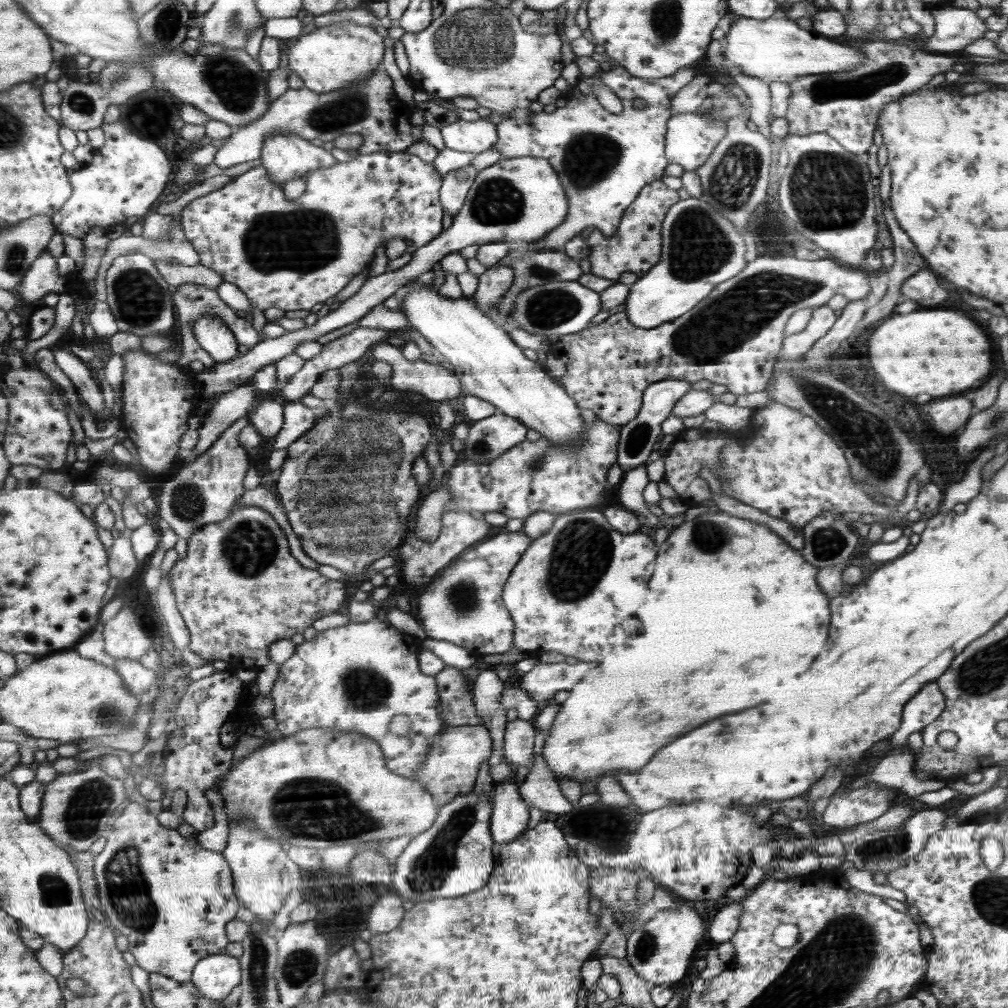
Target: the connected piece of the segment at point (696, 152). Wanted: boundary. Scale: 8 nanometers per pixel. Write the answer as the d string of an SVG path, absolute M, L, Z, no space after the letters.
M704 110L674 115L669 118L668 133L665 137L665 157L670 164L680 164L685 171L695 171L705 164L712 152L725 139L728 124L710 117Z

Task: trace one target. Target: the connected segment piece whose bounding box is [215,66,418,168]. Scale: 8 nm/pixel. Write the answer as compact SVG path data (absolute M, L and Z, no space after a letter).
M380 66L370 74L370 78L358 85L345 87L339 90L334 90L330 93L318 94L316 91L308 90L308 88L300 88L297 90L288 89L280 98L274 100L270 106L269 112L258 121L251 122L252 124L239 128L235 134L228 140L220 150L218 150L215 164L221 168L232 168L236 164L242 162L250 162L260 157L262 146L272 134L296 134L300 138L312 141L318 140L321 144L325 142L333 142L336 138L342 137L344 134L362 134L364 142L358 150L361 154L372 154L380 151L406 151L410 146L418 142L414 139L414 134L410 136L410 122L402 118L402 122L394 116L392 110L400 108L400 104L396 104L394 98L394 90L392 88L392 79L389 72L384 71L384 67Z

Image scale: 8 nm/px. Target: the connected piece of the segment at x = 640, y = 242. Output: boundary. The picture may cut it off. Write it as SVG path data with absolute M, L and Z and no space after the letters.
M661 180L651 182L637 194L637 200L625 211L612 236L602 234L597 228L588 238L589 261L595 275L618 281L622 272L634 272L639 277L658 264L662 250L662 225L668 210L678 203L676 190L668 188Z

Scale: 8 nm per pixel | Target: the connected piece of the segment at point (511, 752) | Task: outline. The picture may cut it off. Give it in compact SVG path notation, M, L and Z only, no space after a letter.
M515 719L508 721L503 736L503 753L506 763L516 766L533 767L533 744L535 741L535 728L532 721Z

